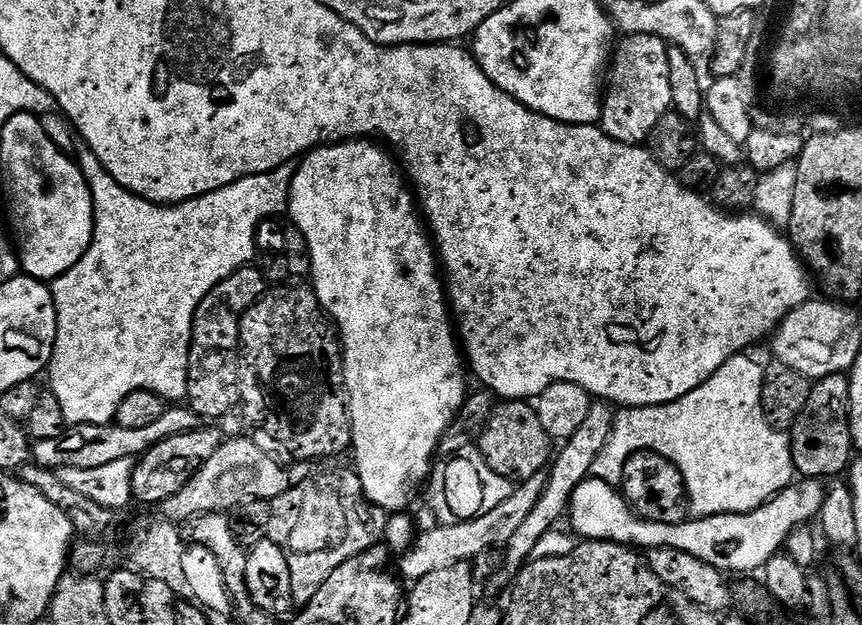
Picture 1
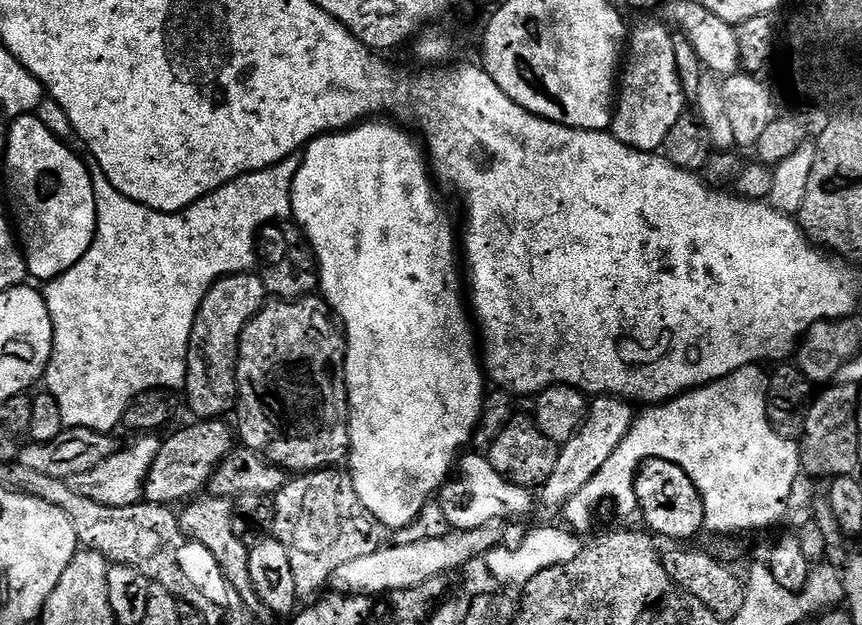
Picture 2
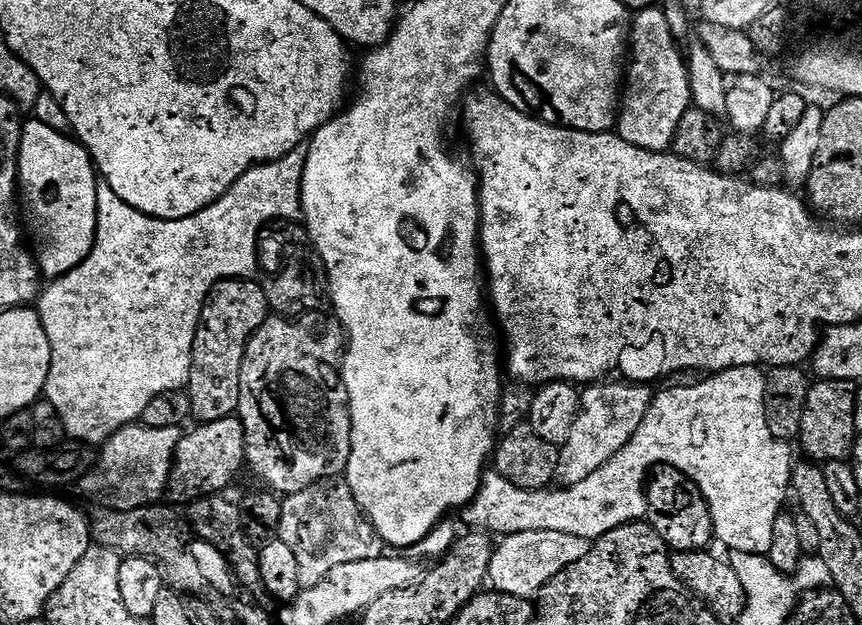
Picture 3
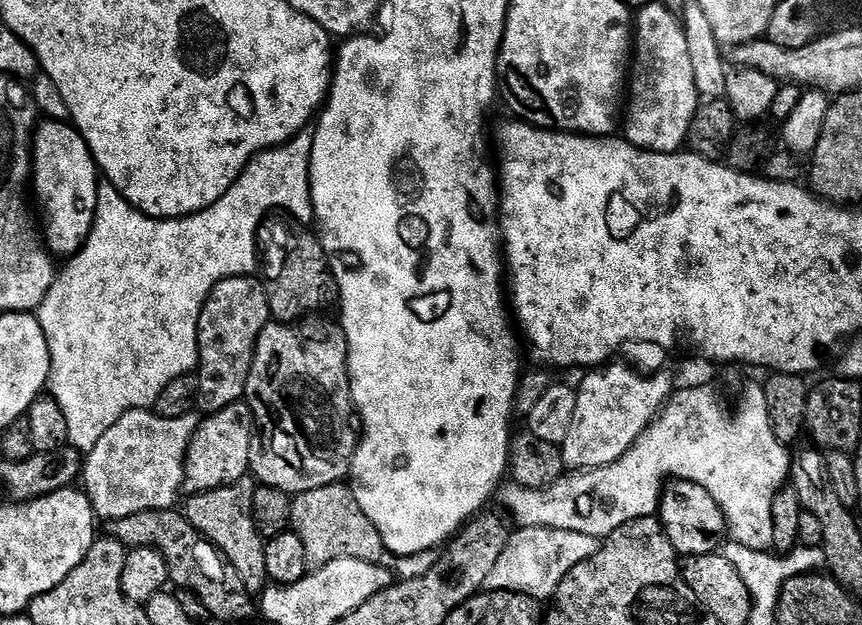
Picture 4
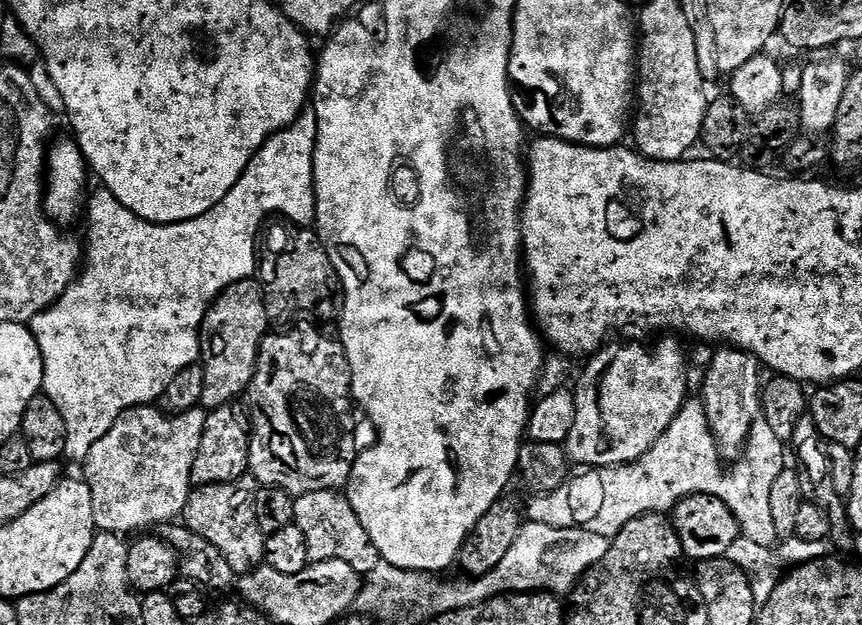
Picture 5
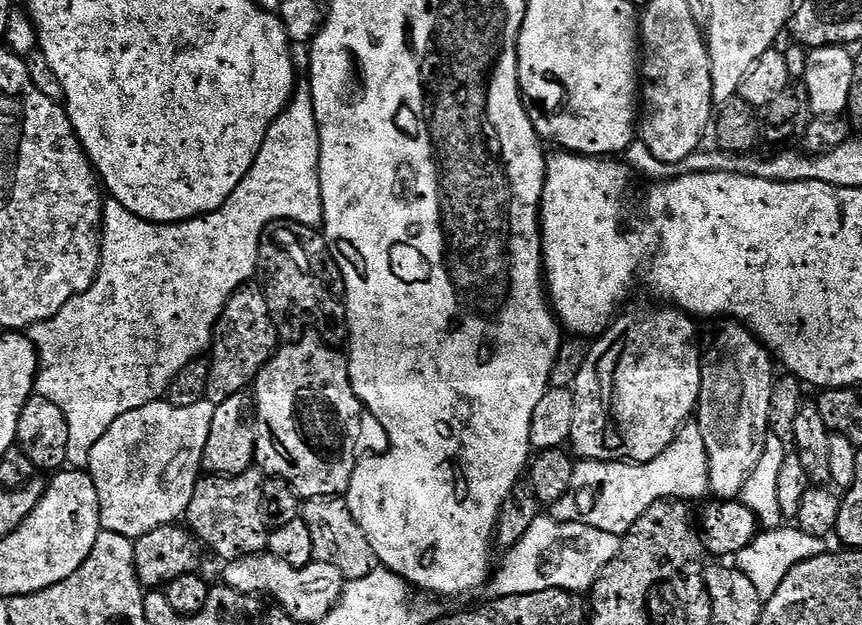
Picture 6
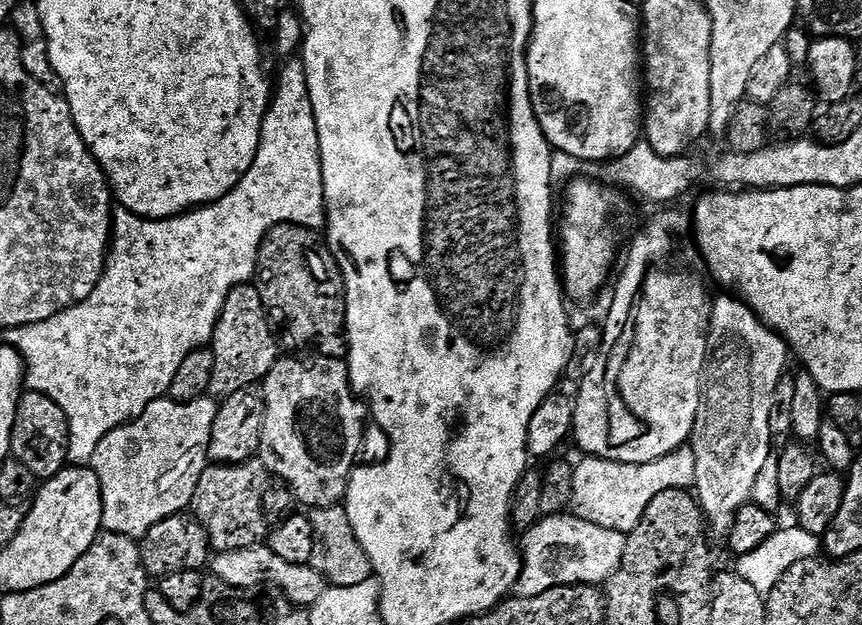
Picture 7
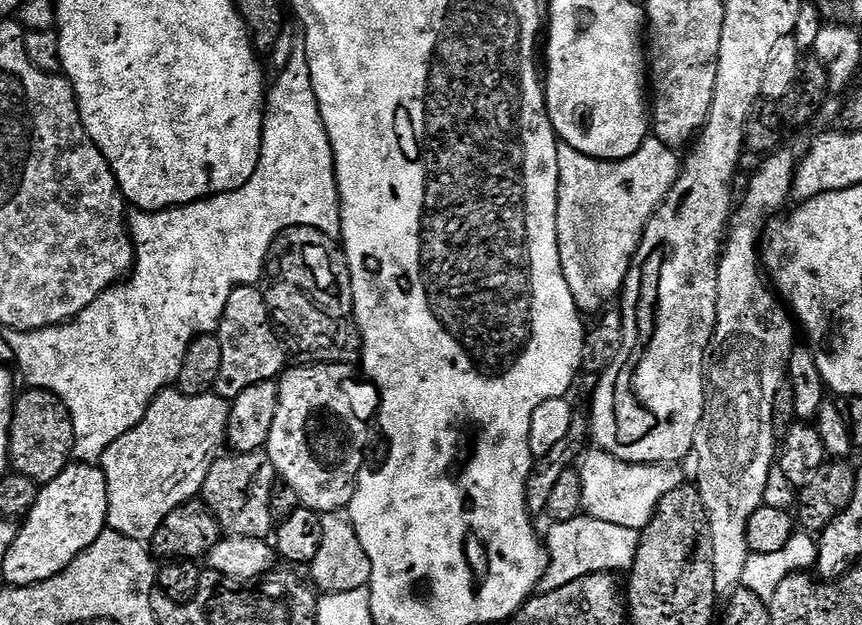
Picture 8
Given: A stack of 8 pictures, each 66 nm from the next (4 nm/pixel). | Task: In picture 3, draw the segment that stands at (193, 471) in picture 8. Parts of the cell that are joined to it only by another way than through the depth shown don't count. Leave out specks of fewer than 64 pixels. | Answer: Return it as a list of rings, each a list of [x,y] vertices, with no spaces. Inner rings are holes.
[[[142,422],[120,428],[99,449],[92,471],[84,475],[82,487],[85,494],[96,506],[110,508],[113,512],[147,509],[157,503],[165,495],[181,435],[180,428],[155,428]]]

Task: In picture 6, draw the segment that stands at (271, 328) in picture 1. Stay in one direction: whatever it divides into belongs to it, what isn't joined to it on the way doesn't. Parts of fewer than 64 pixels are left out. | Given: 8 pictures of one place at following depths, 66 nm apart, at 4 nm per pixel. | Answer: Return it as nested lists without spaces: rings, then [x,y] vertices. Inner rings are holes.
[[[301,338],[295,342],[285,343],[277,347],[276,352],[262,366],[262,370],[257,374],[254,381],[254,407],[256,409],[256,458],[255,463],[258,465],[265,477],[285,480],[289,486],[295,490],[304,500],[313,500],[319,496],[343,497],[350,486],[352,471],[355,470],[358,463],[356,456],[356,447],[360,444],[360,412],[362,416],[362,405],[360,399],[354,394],[354,386],[350,378],[348,369],[349,357],[340,352],[335,352],[328,344],[319,344],[316,340]]]

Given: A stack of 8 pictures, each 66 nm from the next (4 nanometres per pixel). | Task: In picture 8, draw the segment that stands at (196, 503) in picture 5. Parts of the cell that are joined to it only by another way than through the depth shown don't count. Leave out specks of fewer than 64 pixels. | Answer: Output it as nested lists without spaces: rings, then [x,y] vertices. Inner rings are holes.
[[[267,451],[224,454],[210,466],[210,474],[206,474],[206,482],[200,487],[200,496],[204,505],[212,512],[212,517],[220,524],[220,531],[225,537],[237,536],[267,541],[274,532],[270,494],[277,482],[276,467],[270,462]]]

